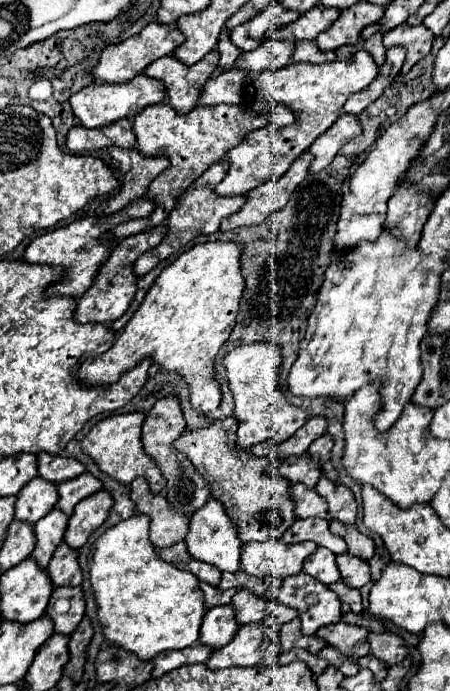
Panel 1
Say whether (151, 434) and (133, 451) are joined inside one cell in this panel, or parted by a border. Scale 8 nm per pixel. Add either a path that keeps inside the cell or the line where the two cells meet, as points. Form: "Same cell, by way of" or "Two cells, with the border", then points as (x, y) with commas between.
Two cells, with the border (145, 414), (141, 428), (141, 440), (144, 451), (149, 454), (164, 476), (165, 487), (161, 494)

